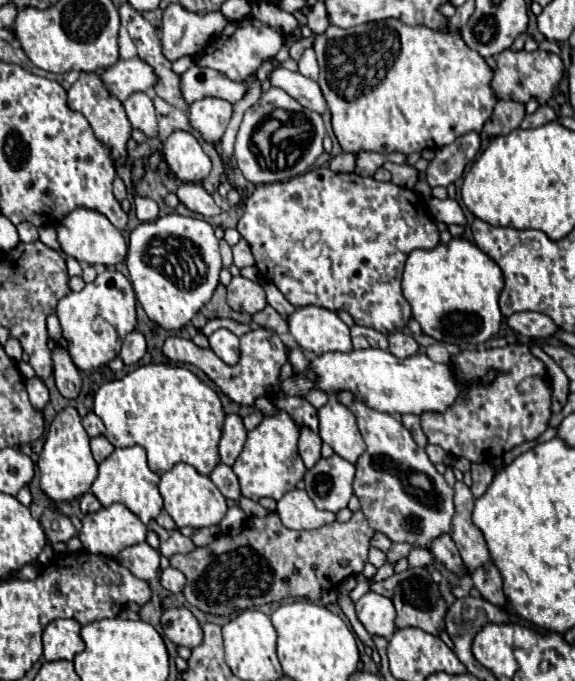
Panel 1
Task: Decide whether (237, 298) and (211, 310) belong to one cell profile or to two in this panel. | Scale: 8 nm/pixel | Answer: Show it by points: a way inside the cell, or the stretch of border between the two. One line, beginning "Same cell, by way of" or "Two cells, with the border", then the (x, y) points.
Two cells, with the border (227, 287), (227, 303), (230, 305), (230, 308), (232, 308), (232, 310), (237, 310), (238, 312), (245, 312), (249, 315), (252, 315)

